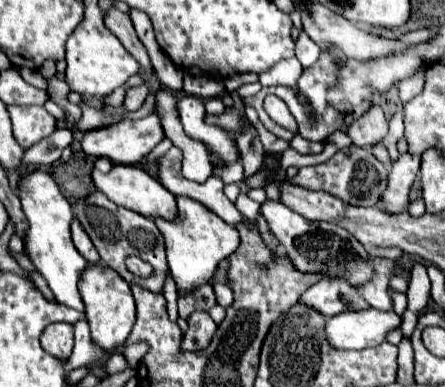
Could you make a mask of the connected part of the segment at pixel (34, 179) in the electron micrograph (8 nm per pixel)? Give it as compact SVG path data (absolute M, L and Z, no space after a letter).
M33 169L33 173L23 175L23 179L19 181L17 195L21 199L21 207L29 225L23 237L29 259L33 261L37 271L43 275L43 279L55 293L57 303L83 311L85 305L79 295L77 281L79 281L79 271L85 269L87 261L79 255L79 251L75 251L75 245L71 243L71 231L69 231L69 225L73 219L71 203L63 197L55 177L41 169Z

